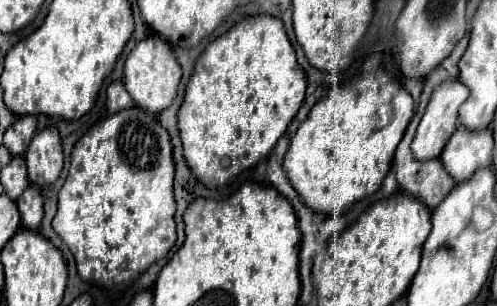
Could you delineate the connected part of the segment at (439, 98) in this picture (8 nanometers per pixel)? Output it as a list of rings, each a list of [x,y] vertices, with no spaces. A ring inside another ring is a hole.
[[[451,80],[451,84],[441,84],[421,118],[415,140],[411,144],[413,156],[417,160],[439,158],[447,140],[457,128],[457,110],[467,100],[469,92],[459,80]]]

